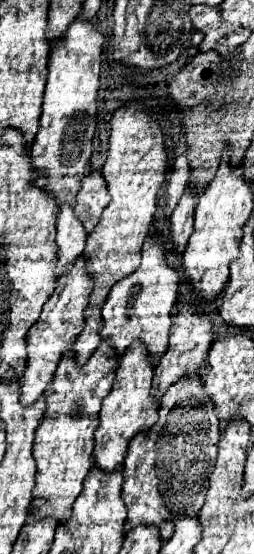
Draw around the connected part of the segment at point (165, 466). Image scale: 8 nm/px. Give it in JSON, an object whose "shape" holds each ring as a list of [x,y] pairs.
{"shape":[[[196,375],[184,377],[174,383],[164,397],[160,399],[160,419],[150,429],[150,433],[140,433],[130,441],[128,455],[124,461],[124,485],[122,485],[122,499],[128,507],[128,521],[124,531],[138,525],[156,525],[162,527],[166,521],[176,521],[178,517],[196,517],[206,501],[208,477],[214,471],[216,455],[218,455],[218,441],[220,441],[220,427],[218,417],[208,401],[208,395],[202,389],[202,383]]]}

